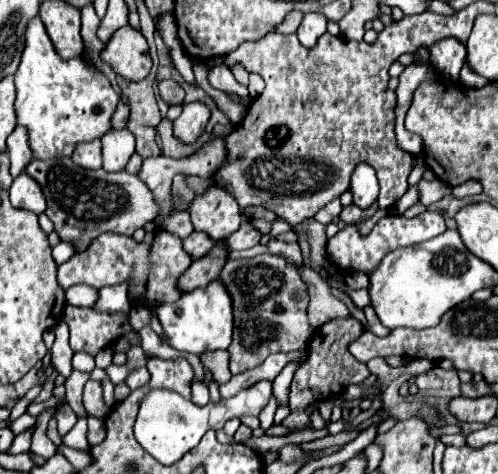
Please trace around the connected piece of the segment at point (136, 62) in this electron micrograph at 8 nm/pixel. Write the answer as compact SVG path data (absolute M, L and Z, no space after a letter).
M132 26L114 32L114 36L100 52L100 58L128 82L144 80L152 68L152 58L148 54L146 38Z

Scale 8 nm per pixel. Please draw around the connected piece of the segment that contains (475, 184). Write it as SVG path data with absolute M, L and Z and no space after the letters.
M468 181L460 186L453 188L452 196L463 199L468 196L480 194L482 192L482 185L478 181Z

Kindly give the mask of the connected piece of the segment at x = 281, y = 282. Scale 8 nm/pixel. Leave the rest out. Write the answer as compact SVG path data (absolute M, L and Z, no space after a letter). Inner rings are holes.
M272 254L230 258L220 272L220 280L234 300L234 338L228 348L232 374L256 368L270 354L308 348L312 336L308 320L310 296L294 264ZM262 294L266 296L262 298Z

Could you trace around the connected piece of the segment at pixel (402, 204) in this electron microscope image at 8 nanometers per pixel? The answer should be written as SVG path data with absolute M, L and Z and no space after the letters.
M410 186L410 190L408 190L408 192L398 200L398 204L394 206L394 212L396 212L396 214L404 214L404 210L410 208L410 206L414 206L418 200L420 200L420 198L418 198L418 186Z

